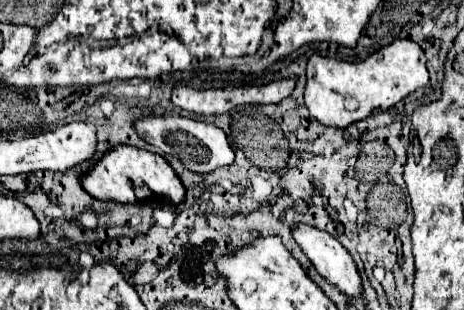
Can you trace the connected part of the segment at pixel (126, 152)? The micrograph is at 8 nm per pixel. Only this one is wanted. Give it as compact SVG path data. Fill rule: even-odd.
M116 146L112 150L108 150L96 164L92 164L80 178L82 188L98 198L98 200L116 200L116 202L136 202L132 184L146 184L156 196L164 196L168 200L172 200L174 204L180 204L184 200L184 186L180 182L180 178L176 176L176 172L172 170L172 166L154 152L148 150L140 150L140 148L132 148L132 146Z

